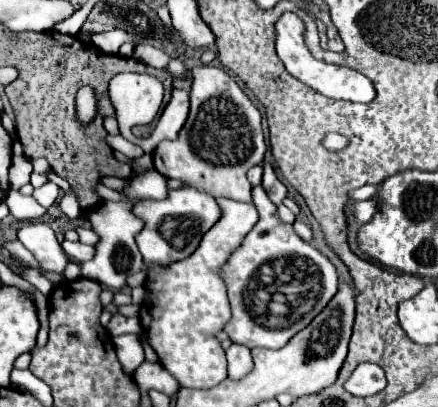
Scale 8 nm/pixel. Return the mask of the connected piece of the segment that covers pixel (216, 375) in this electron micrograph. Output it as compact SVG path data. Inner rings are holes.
M216 199L220 205L220 221L202 237L198 249L162 271L148 273L146 299L142 303L140 319L148 335L148 343L158 353L160 363L176 377L180 387L214 387L228 377L224 363L224 349L214 333L222 331L230 319L230 303L226 285L218 275L220 267L228 261L234 249L240 247L244 235L258 221L256 207L252 203L240 203L232 199Z

